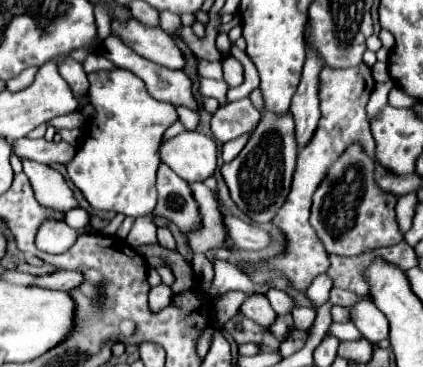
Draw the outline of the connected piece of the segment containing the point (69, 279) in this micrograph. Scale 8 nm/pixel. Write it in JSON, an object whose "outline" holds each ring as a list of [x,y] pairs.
{"outline":[[[58,270],[58,272],[50,272],[44,276],[36,276],[34,286],[40,288],[52,288],[52,290],[72,290],[76,286],[80,286],[82,276],[78,272],[66,272],[66,270]]]}

